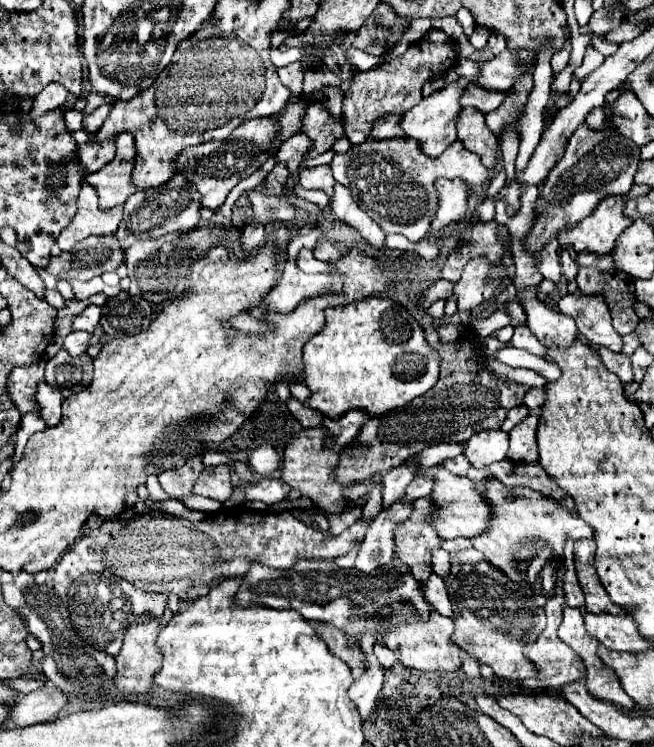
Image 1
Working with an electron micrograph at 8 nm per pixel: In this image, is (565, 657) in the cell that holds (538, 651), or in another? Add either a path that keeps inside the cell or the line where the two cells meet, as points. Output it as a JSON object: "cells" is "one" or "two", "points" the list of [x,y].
{"cells":"one","points":[[551,655]]}

